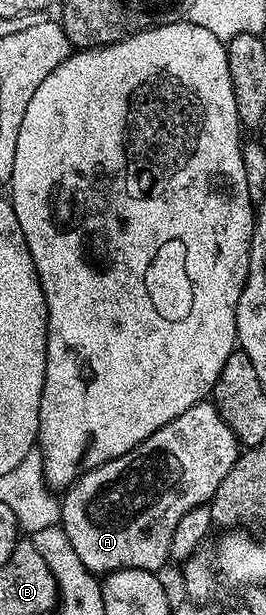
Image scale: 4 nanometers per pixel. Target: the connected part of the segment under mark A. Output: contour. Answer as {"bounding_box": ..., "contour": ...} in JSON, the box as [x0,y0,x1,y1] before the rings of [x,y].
{"bounding_box":[59,399,239,575],"contour":[[[206,399],[197,402],[196,405],[187,407],[187,411],[183,411],[183,415],[179,415],[175,419],[171,419],[171,423],[159,427],[159,431],[155,431],[155,435],[143,439],[143,443],[139,443],[134,449],[127,451],[127,455],[119,455],[99,467],[85,470],[68,489],[64,490],[63,496],[60,498],[61,520],[59,525],[61,529],[65,528],[65,537],[69,540],[69,545],[73,548],[73,553],[77,556],[78,563],[87,572],[98,573],[98,575],[114,573],[120,569],[161,571],[165,561],[168,562],[170,560],[171,535],[175,535],[175,527],[179,527],[179,519],[183,519],[183,515],[187,515],[187,511],[191,511],[195,507],[208,505],[210,499],[215,495],[219,483],[223,483],[223,478],[227,476],[227,471],[231,471],[231,467],[235,467],[238,452],[239,442],[231,431],[231,427],[227,427],[227,423],[213,406],[212,400]]]}

